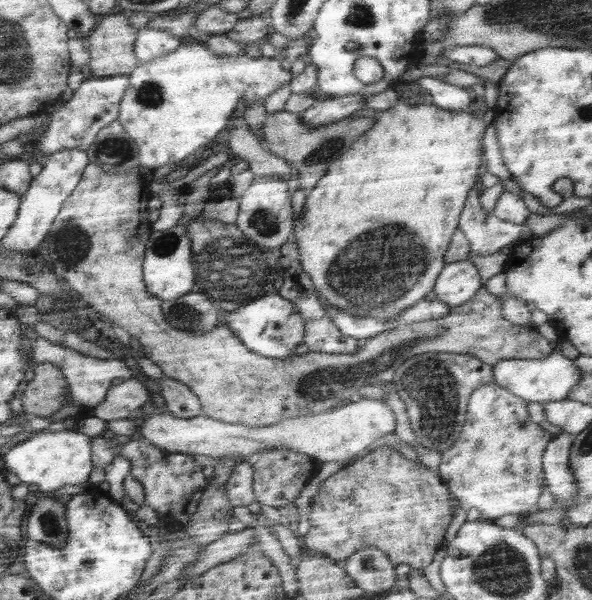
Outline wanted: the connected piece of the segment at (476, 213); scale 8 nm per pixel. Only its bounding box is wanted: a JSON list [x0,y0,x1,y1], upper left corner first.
[460,185,524,256]

